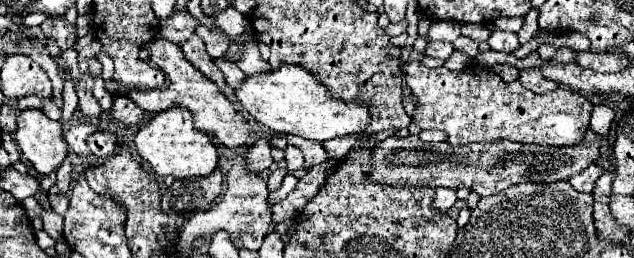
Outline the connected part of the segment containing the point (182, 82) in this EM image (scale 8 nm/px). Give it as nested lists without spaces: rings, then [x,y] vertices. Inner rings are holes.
[[[159,36],[149,44],[149,48],[151,48],[149,60],[167,76],[169,88],[165,88],[165,90],[161,90],[161,88],[155,88],[155,90],[153,88],[131,88],[127,92],[127,96],[149,114],[157,114],[157,112],[163,112],[163,110],[169,110],[175,106],[185,106],[193,114],[193,124],[197,130],[201,130],[209,136],[215,136],[227,148],[247,146],[249,136],[251,136],[249,124],[245,122],[245,118],[239,112],[235,112],[231,102],[219,92],[217,84],[211,82],[209,78],[205,78],[197,68],[193,68],[193,64],[183,56],[181,48],[175,46],[173,42],[167,42],[165,38]]]

